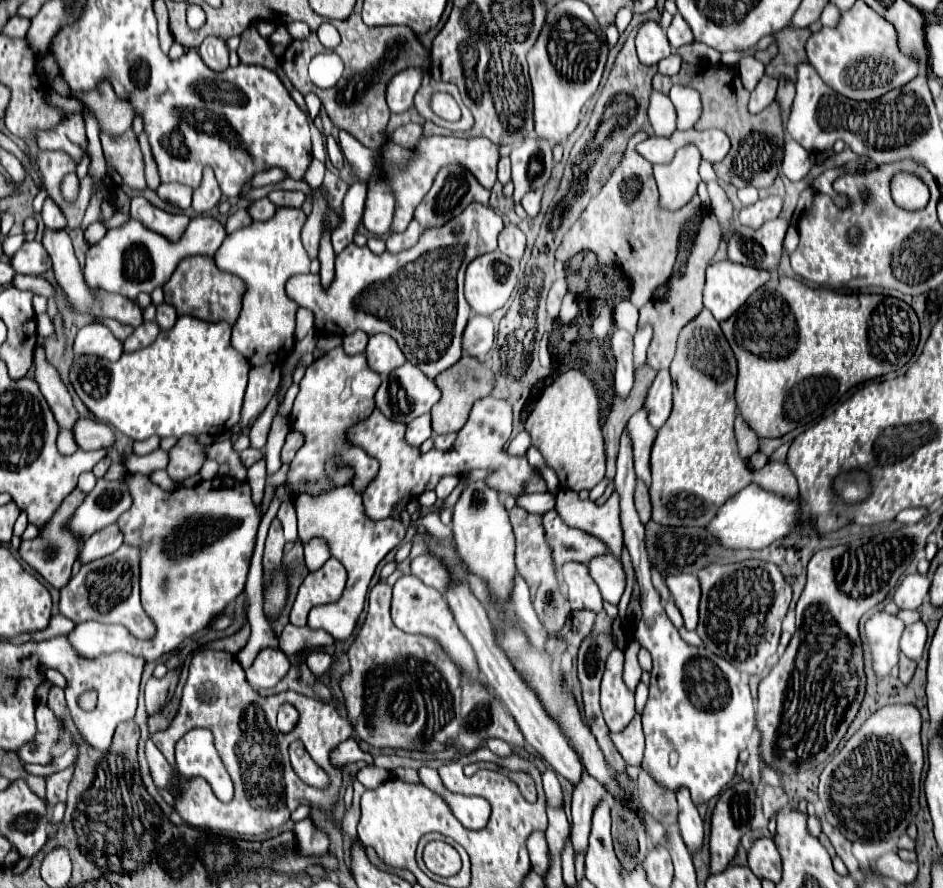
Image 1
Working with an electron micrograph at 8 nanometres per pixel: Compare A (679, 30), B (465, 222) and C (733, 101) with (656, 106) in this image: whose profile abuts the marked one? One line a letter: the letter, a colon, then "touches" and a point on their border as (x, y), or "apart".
A: apart
B: apart
C: touches (660, 90)

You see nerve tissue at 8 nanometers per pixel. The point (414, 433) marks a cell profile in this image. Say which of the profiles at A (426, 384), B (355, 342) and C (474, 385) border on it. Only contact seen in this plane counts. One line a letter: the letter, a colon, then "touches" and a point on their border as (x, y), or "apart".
A: touches (417, 416)
B: apart
C: touches (431, 424)

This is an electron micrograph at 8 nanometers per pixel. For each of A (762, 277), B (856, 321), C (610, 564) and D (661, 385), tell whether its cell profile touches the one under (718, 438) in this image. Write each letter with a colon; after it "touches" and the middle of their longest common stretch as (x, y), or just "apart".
A: touches (711, 313)
B: touches (736, 365)
C: apart
D: touches (671, 398)

